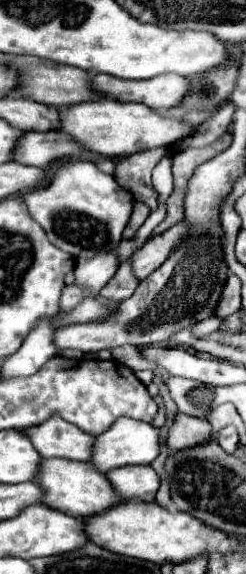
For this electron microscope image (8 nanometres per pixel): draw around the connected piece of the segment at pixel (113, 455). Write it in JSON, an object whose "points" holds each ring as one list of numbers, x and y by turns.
{"points":[[119,417,107,431,95,437,95,449,91,451,89,463,93,463,97,471,107,473,123,465,149,465,157,455,159,455,159,429,155,429,151,423,145,421]]}

